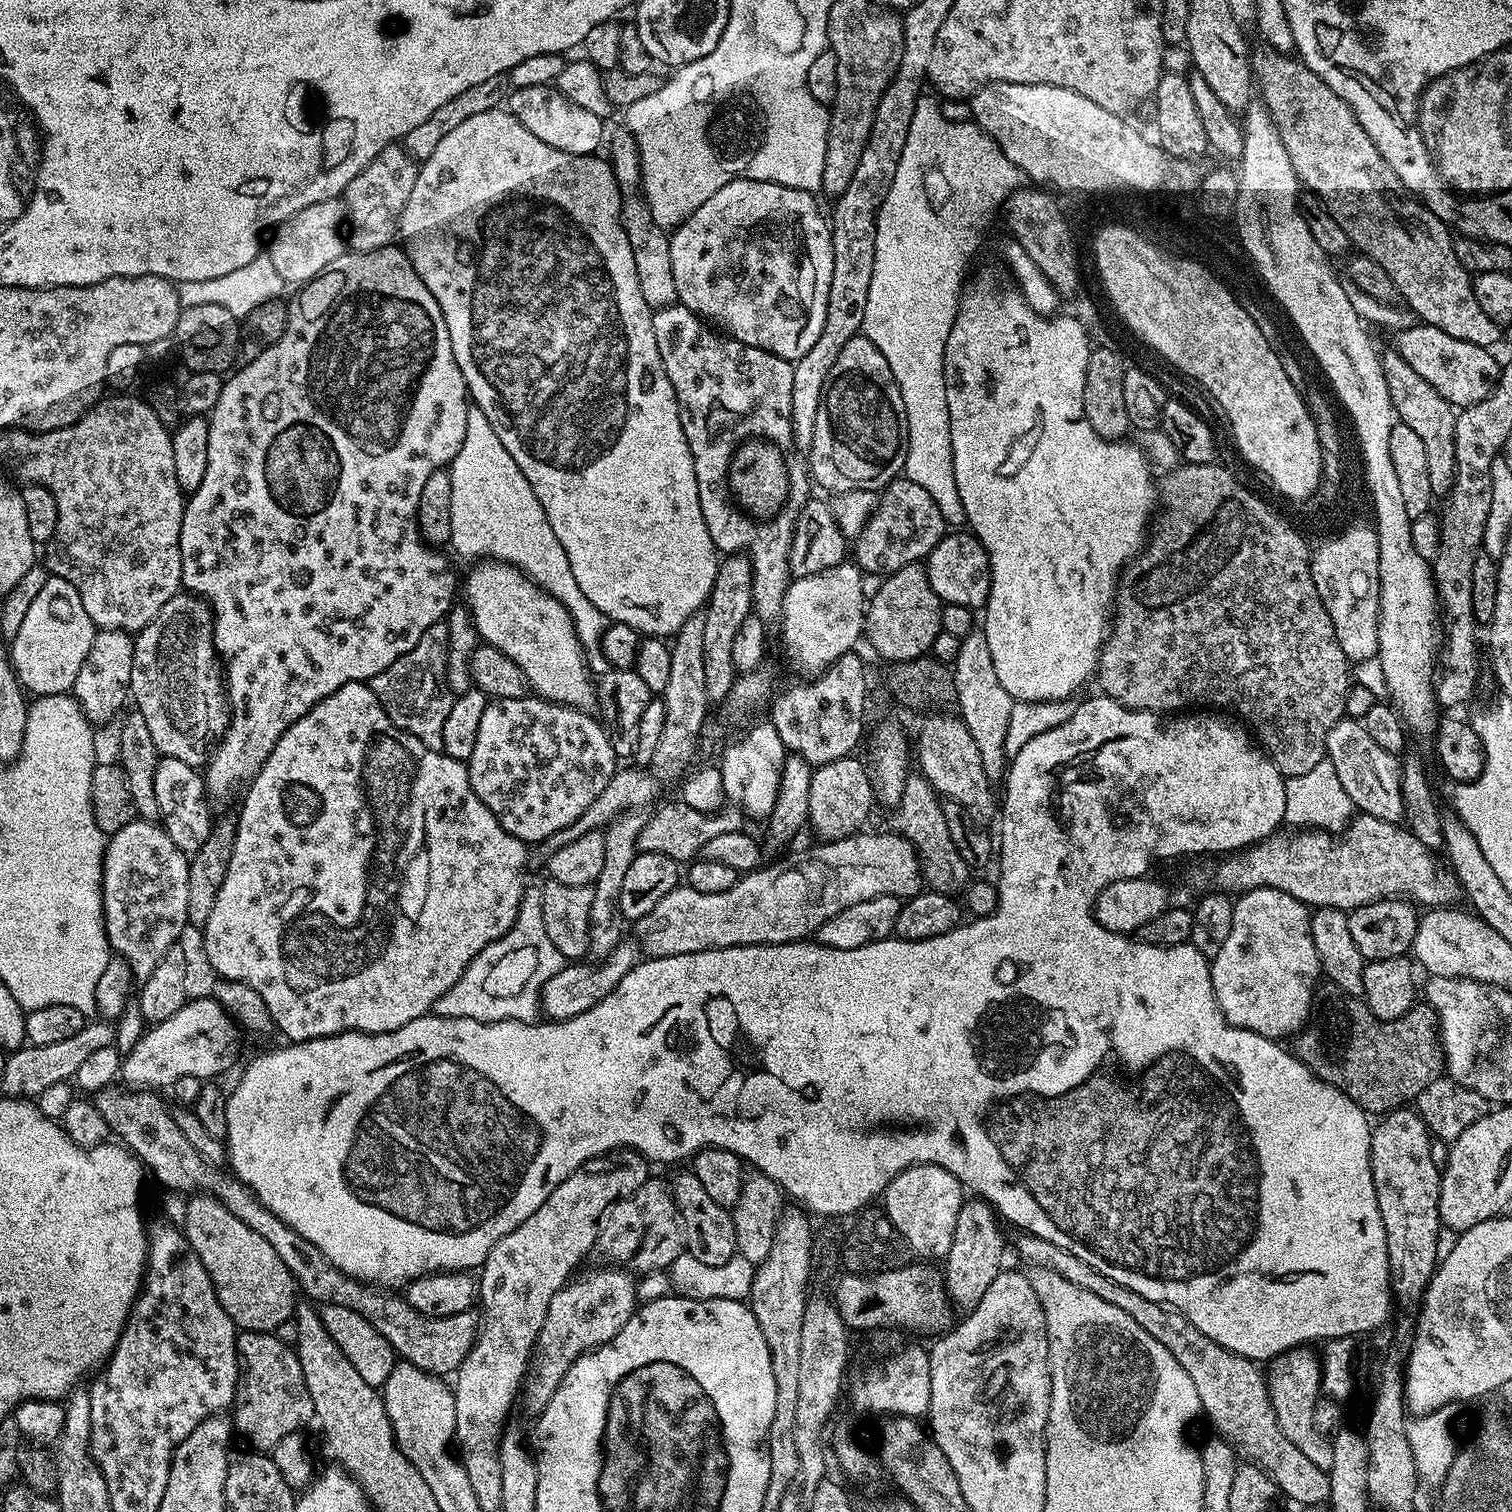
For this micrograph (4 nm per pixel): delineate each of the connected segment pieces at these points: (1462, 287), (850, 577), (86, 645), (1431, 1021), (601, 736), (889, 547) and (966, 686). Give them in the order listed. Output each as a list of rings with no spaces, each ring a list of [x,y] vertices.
[[[1260,46],[1257,52],[1255,49],[1251,53],[1250,63],[1259,95],[1260,92],[1264,95],[1261,96],[1262,102],[1274,118],[1282,146],[1290,156],[1290,166],[1294,168],[1297,180],[1311,195],[1323,202],[1338,226],[1346,230],[1349,245],[1386,270],[1400,292],[1400,300],[1423,323],[1432,324],[1438,330],[1450,334],[1450,338],[1458,338],[1474,346],[1491,349],[1492,344],[1498,343],[1501,325],[1482,314],[1482,306],[1478,306],[1478,298],[1474,298],[1472,276],[1462,266],[1462,262],[1454,258],[1454,236],[1449,225],[1439,220],[1412,193],[1404,191],[1398,174],[1390,170],[1390,162],[1382,158],[1378,146],[1374,146],[1370,134],[1366,134],[1354,110],[1350,110],[1345,100],[1338,98],[1338,94],[1334,94],[1334,90],[1330,90],[1330,86],[1326,86],[1326,82],[1322,82],[1322,78],[1318,78],[1318,74],[1310,71],[1299,59],[1289,58],[1285,53],[1276,52],[1270,47]]]
[[[855,563],[830,566],[818,574],[797,576],[788,585],[778,627],[784,652],[804,674],[819,674],[838,658],[853,651],[864,636],[865,573]]]
[[[49,575],[46,586],[34,597],[30,610],[26,610],[26,619],[10,642],[12,669],[25,693],[33,697],[71,693],[74,678],[78,678],[82,662],[90,654],[97,631],[90,614],[86,614],[86,606],[82,606],[82,598],[78,598],[78,590],[66,578]]]
[[[1364,1003],[1361,1008],[1356,1008],[1356,1012],[1352,1012],[1352,1016],[1356,1016],[1356,1036],[1350,1037],[1352,1052],[1348,1052],[1348,1060],[1344,1060],[1344,1072],[1340,1072],[1340,1080],[1348,1084],[1348,1097],[1369,1114],[1387,1114],[1411,1105],[1418,1094],[1426,1090],[1428,1083],[1437,1079],[1442,1072],[1440,1034],[1431,1008],[1413,1006],[1409,1012],[1402,1014],[1402,1018],[1380,1021]]]
[[[524,696],[489,699],[482,722],[478,725],[478,739],[474,754],[467,760],[470,786],[478,798],[498,818],[498,822],[514,838],[536,846],[558,830],[570,826],[600,794],[618,771],[618,758],[608,741],[604,725],[595,715],[566,704],[552,704],[548,700]]]
[[[897,478],[883,489],[876,511],[854,540],[854,560],[865,573],[891,574],[902,570],[902,566],[923,561],[945,534],[942,510],[934,506],[934,498],[930,498],[922,486]]]
[[[973,630],[960,642],[958,658],[956,663],[951,665],[951,670],[954,686],[957,687],[955,707],[960,710],[958,716],[963,720],[966,730],[970,730],[970,738],[974,738],[974,746],[978,746],[978,755],[982,757],[982,770],[990,782],[1003,781],[1010,767],[1010,758],[1006,754],[1006,730],[1010,726],[1010,710],[1014,701],[1006,686],[998,682],[987,632]]]

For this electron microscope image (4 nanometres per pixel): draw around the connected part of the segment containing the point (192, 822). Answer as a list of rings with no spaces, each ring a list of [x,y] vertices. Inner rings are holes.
[[[160,756],[154,770],[154,798],[158,798],[160,820],[166,835],[178,850],[194,854],[210,838],[214,815],[208,809],[210,797],[204,786],[203,775],[193,765],[178,762],[178,758]]]

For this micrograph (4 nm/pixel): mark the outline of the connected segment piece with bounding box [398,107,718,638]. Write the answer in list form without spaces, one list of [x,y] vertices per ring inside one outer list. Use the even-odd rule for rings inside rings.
[[[503,107],[486,110],[485,113],[477,114],[468,118],[466,122],[459,124],[457,128],[450,131],[445,136],[434,152],[420,164],[420,173],[414,182],[414,190],[410,190],[410,198],[406,198],[406,206],[400,215],[399,239],[404,239],[402,243],[403,251],[408,254],[408,261],[414,266],[418,278],[434,294],[442,314],[446,318],[446,326],[450,330],[450,342],[454,346],[454,358],[462,370],[462,378],[468,384],[468,395],[471,403],[490,418],[494,426],[494,434],[502,441],[502,446],[510,450],[510,458],[518,462],[518,470],[526,474],[526,482],[538,494],[538,502],[542,502],[542,510],[546,510],[546,518],[550,526],[554,529],[554,534],[558,542],[566,550],[566,558],[570,558],[570,570],[574,570],[574,578],[578,581],[578,586],[582,589],[582,594],[602,614],[607,616],[609,621],[617,624],[625,624],[636,629],[641,634],[647,634],[652,638],[672,638],[680,631],[680,627],[686,623],[690,617],[697,615],[707,605],[708,596],[712,593],[712,587],[716,582],[716,570],[718,567],[718,553],[714,542],[710,538],[710,530],[706,530],[706,518],[702,518],[702,502],[698,498],[698,478],[694,474],[694,458],[690,454],[690,446],[686,442],[686,434],[682,430],[680,421],[680,407],[674,394],[674,386],[670,386],[670,378],[666,378],[666,370],[662,366],[662,354],[658,354],[658,342],[654,342],[654,326],[652,325],[653,309],[649,308],[646,298],[642,298],[642,290],[638,286],[638,270],[634,270],[634,250],[630,250],[630,238],[626,234],[622,223],[622,197],[620,195],[620,184],[616,181],[616,175],[611,163],[607,159],[603,160],[603,155],[593,154],[591,156],[579,156],[578,154],[566,154],[566,150],[554,150],[554,146],[546,146],[542,138],[530,134],[518,118],[514,118],[512,113]]]

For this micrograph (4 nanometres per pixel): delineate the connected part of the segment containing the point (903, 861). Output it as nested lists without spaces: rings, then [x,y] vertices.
[[[899,834],[864,835],[817,843],[817,848],[809,850],[808,860],[789,868],[761,866],[722,894],[698,894],[693,888],[677,886],[650,914],[635,921],[635,943],[652,958],[743,944],[790,944],[811,937],[822,922],[866,898],[917,896],[922,891],[922,873],[912,843]]]

